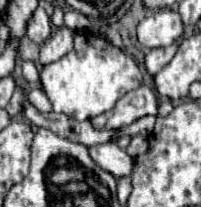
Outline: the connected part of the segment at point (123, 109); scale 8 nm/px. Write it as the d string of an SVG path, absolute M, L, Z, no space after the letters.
M141 85L139 89L123 95L113 109L101 113L99 117L93 117L91 125L95 125L95 129L119 129L131 125L139 117L157 115L157 105L159 103L155 91Z

